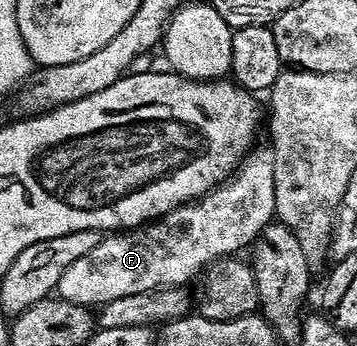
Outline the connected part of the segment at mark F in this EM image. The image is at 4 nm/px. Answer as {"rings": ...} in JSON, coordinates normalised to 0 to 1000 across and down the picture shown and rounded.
{"rings":[[[728,425],[711,428],[706,439],[689,451],[686,462],[675,468],[653,494],[653,509],[639,512],[622,535],[605,535],[605,540],[585,558],[574,558],[566,569],[555,569],[546,581],[529,581],[521,592],[507,592],[499,604],[482,604],[468,621],[443,627],[434,639],[420,639],[415,650],[392,650],[387,662],[356,662],[347,668],[319,671],[314,679],[294,679],[280,688],[272,711],[258,714],[255,725],[244,728],[244,737],[232,737],[227,749],[213,749],[188,777],[179,783],[174,803],[165,806],[157,829],[157,855],[168,858],[174,870],[196,870],[213,882],[232,882],[241,887],[277,887],[289,876],[300,876],[311,864],[333,864],[342,853],[389,853],[392,847],[409,847],[426,835],[465,835],[468,829],[490,829],[504,824],[510,829],[527,827],[529,809],[541,798],[560,792],[566,780],[597,763],[602,754],[622,749],[650,746],[672,720],[695,723],[706,711],[709,699],[720,694],[723,679],[737,668],[737,656],[748,656],[754,642],[768,636],[770,627],[770,506],[765,503],[765,434],[762,428]]]}

